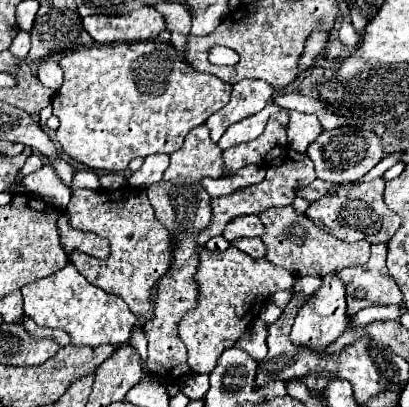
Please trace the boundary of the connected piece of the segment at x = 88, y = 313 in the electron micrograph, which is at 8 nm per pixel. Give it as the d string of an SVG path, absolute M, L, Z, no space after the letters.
M67 264L55 274L23 286L21 292L23 292L25 318L35 320L37 326L63 328L65 332L71 334L73 338L71 342L77 346L99 346L99 344L123 346L127 344L131 328L137 320L123 300L105 294L101 288L89 284L73 264Z

